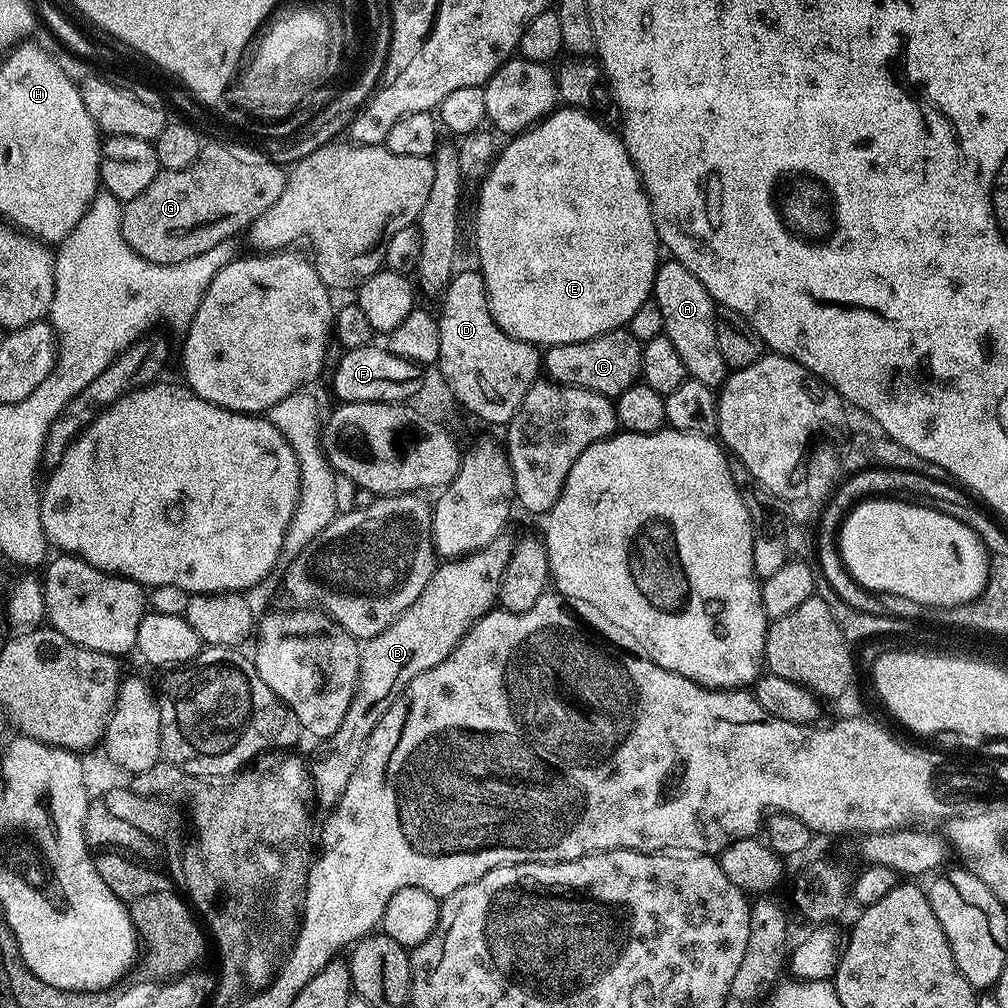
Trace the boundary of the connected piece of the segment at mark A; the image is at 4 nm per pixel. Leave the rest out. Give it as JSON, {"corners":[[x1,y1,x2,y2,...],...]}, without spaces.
{"corners":[[670,258,657,267,651,299,656,301,658,310,662,310,664,335,668,336,670,343,678,349,678,355,682,357,682,366,686,366,689,377,711,389,723,384,730,369,722,358,722,353,718,351,718,308,706,286,702,286,702,282,698,282,698,278,695,278,690,270]]}

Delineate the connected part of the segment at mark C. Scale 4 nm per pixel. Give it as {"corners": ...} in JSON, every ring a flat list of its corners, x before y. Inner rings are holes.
{"corners":[[627,327,616,328,582,342,551,345,543,353,542,368,547,379,552,382,615,398,640,380,643,349,644,345,628,332]]}

